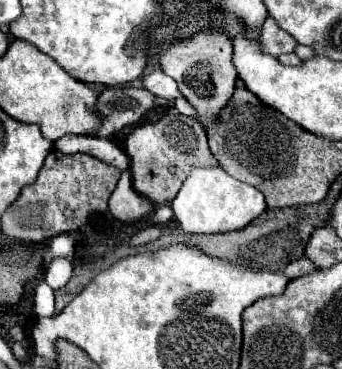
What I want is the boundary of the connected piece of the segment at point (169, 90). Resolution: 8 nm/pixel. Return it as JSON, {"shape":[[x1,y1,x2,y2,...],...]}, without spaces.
{"shape":[[160,69,152,71,150,75,144,75,142,77,142,87,148,89,150,93,154,93,156,97,164,97,164,99,180,97,176,81,172,77,168,77,168,75,164,75]]}

